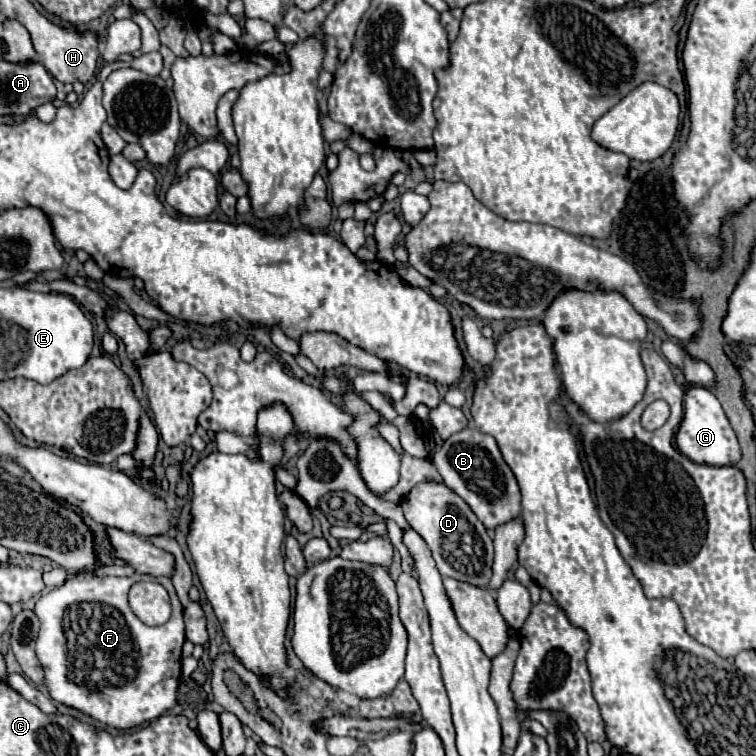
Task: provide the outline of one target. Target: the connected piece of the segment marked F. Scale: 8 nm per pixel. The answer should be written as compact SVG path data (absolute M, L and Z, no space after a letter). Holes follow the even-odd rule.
M135 573L131 577L67 579L61 587L47 591L37 599L35 615L41 623L37 637L37 659L45 669L45 685L55 701L79 709L93 719L117 729L131 729L135 725L141 725L143 721L153 721L175 707L177 687L181 679L181 645L185 641L185 627L183 607L169 577L153 579L151 575ZM137 581L155 581L169 591L173 615L165 625L147 627L131 611L127 595L131 585Z

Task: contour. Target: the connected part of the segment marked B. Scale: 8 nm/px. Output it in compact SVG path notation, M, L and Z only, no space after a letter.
M463 429L451 435L441 451L433 453L433 463L439 469L443 483L457 491L457 495L461 495L465 503L469 503L471 511L487 529L495 529L497 525L503 525L519 515L521 495L515 475L503 461L497 441L491 435L485 435L477 429Z

